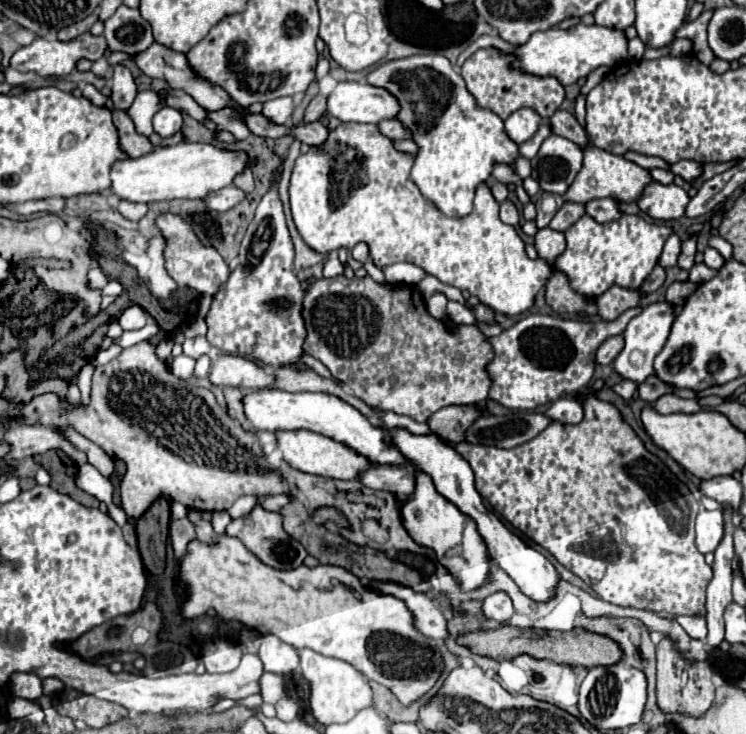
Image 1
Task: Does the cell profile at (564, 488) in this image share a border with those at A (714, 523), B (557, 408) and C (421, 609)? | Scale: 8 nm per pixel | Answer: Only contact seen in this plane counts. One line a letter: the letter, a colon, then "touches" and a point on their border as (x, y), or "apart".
A: touches (694, 533)
B: touches (571, 423)
C: apart

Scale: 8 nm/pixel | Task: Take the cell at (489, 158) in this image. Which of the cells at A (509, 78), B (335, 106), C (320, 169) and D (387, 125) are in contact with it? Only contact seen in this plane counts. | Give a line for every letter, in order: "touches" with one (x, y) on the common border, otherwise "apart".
A: touches (475, 97)
B: touches (389, 94)
C: touches (433, 204)
D: touches (401, 125)

